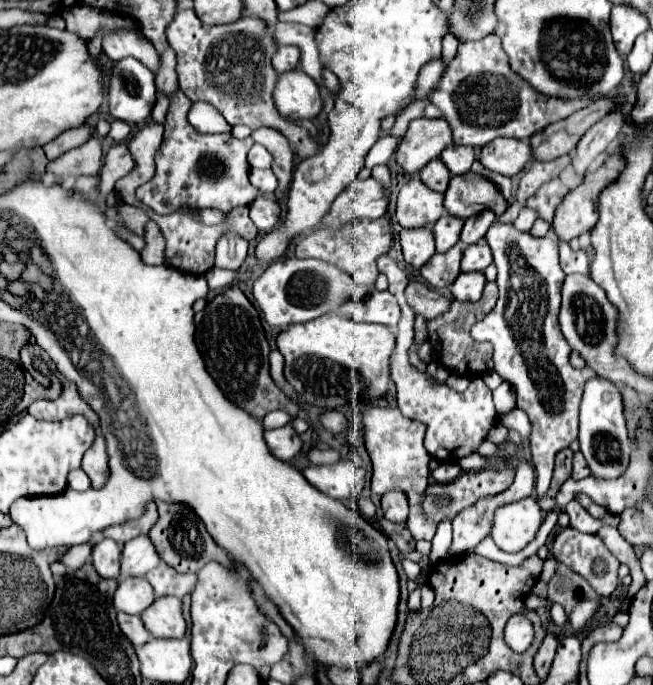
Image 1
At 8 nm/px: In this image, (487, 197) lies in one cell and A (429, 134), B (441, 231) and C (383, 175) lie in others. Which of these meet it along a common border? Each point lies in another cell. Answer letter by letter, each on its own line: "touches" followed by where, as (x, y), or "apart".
A: apart
B: touches (455, 216)
C: apart

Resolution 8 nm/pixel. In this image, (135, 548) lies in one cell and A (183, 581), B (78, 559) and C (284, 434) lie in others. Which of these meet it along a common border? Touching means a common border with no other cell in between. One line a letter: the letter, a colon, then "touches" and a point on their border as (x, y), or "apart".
A: touches (152, 569)
B: apart
C: apart

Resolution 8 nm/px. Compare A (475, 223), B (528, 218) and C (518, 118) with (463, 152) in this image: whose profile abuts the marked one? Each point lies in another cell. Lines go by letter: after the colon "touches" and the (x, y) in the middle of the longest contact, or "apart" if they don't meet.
A: apart
B: apart
C: touches (465, 145)

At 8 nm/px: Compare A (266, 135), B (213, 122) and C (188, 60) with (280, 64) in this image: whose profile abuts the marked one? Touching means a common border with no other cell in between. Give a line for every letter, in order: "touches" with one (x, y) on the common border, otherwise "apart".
A: apart
B: apart
C: touches (271, 62)

